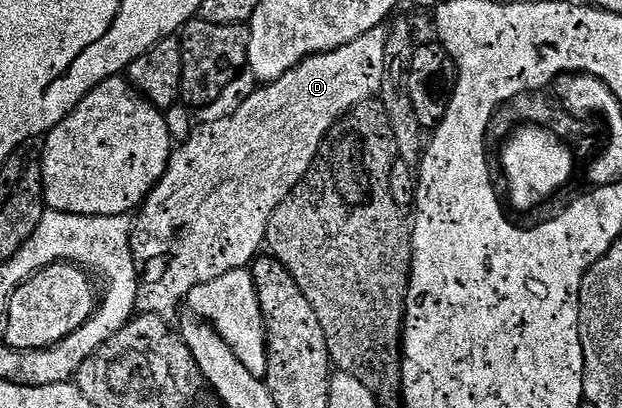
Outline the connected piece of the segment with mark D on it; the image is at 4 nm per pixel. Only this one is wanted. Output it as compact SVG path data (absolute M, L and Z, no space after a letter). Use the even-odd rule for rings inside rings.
M382 28L372 32L364 32L364 36L352 40L340 48L329 50L326 54L314 54L311 58L305 58L295 70L290 70L274 82L257 89L254 95L249 96L248 100L244 101L242 108L236 108L236 112L231 118L198 124L198 127L194 130L194 135L179 150L177 147L171 153L170 165L166 168L166 175L150 191L145 202L142 203L137 211L136 217L138 219L135 217L132 222L132 241L134 243L135 259L139 263L144 264L144 266L146 262L147 268L150 269L151 286L143 285L138 291L138 301L145 313L170 316L170 313L181 302L183 305L184 299L189 295L192 288L196 288L196 284L207 282L208 280L216 280L216 276L222 276L224 272L232 272L233 270L249 267L254 259L259 257L266 241L266 229L268 228L268 220L272 216L272 212L294 191L295 186L305 178L310 170L310 166L314 163L314 157L318 154L318 149L321 148L322 142L326 138L326 133L352 107L358 106L362 102L371 101L381 91L384 72L386 71L386 35L387 31Z

